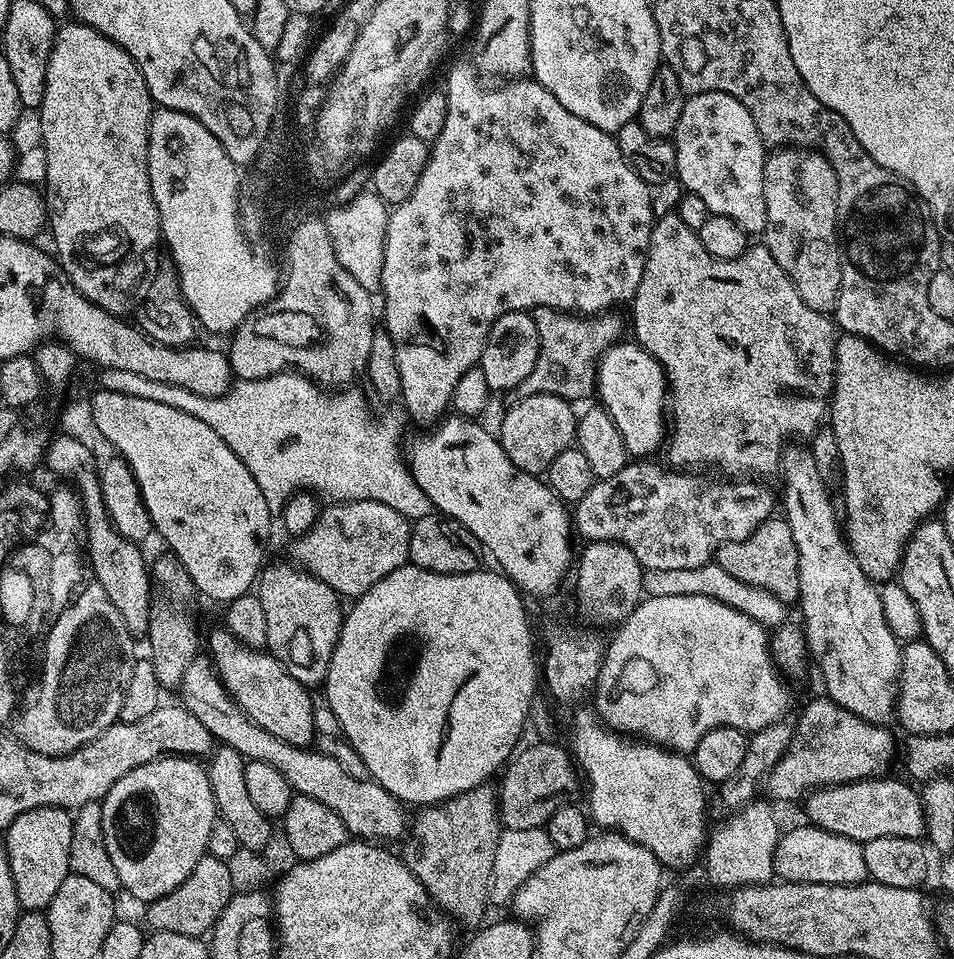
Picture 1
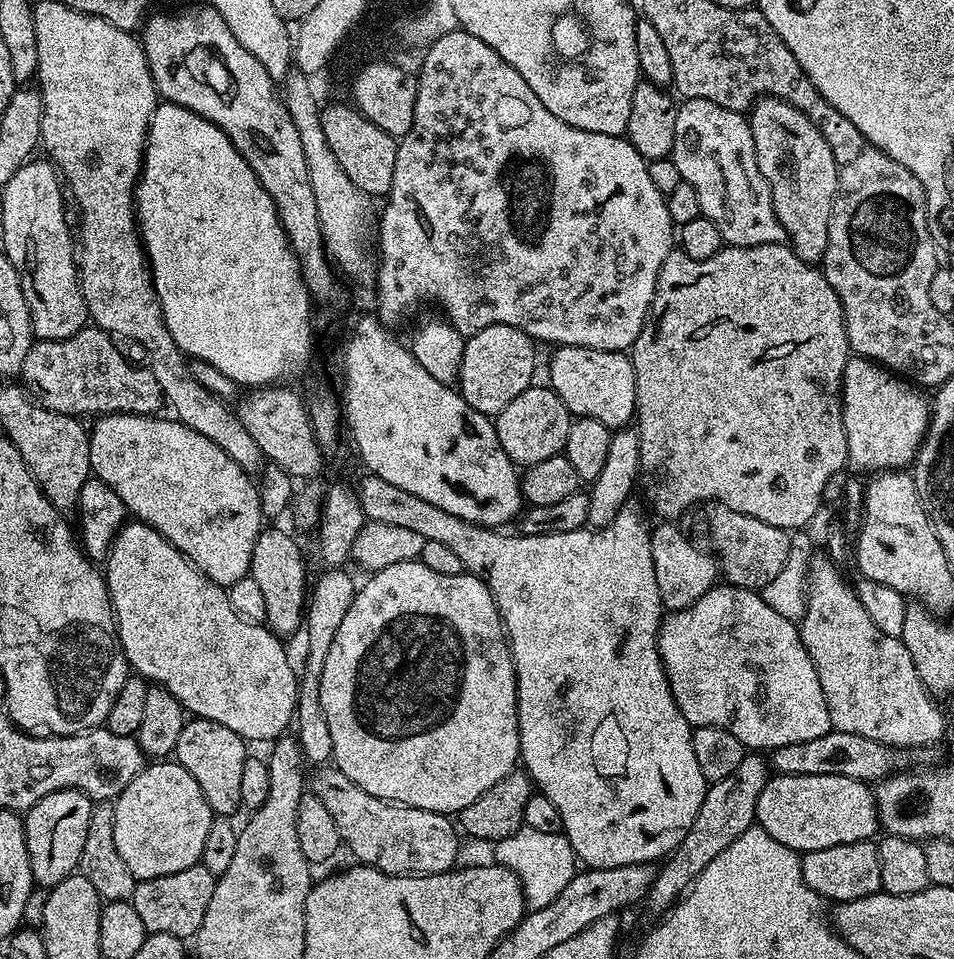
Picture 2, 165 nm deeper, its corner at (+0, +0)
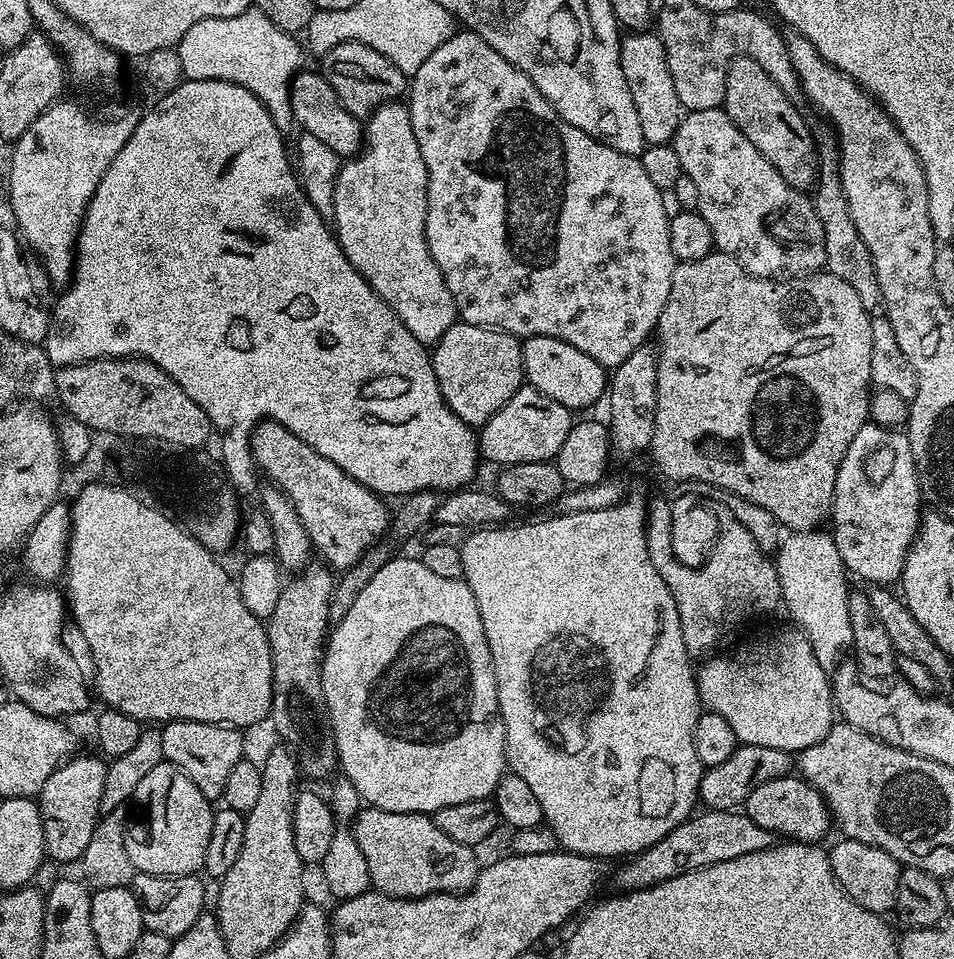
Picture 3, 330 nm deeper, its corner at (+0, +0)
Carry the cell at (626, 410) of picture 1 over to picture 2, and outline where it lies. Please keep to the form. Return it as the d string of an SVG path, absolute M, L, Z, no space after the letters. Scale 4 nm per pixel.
M569 344L557 347L548 364L548 380L552 391L562 398L573 417L594 418L610 430L633 423L636 415L636 383L632 361L625 353L594 350Z

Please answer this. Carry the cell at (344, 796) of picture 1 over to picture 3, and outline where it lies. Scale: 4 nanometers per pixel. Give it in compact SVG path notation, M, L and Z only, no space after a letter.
M365 807L352 826L352 836L369 866L371 887L399 900L433 896L439 892L469 891L476 881L478 863L469 845L443 834L431 815L420 812L384 811Z

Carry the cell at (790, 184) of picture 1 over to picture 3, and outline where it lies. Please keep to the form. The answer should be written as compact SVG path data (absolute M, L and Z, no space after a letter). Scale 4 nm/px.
M737 56L726 74L726 94L722 105L724 112L732 119L734 126L754 142L758 154L790 182L790 186L808 190L818 180L818 153L813 129L808 129L797 105L781 90L778 82L745 56Z

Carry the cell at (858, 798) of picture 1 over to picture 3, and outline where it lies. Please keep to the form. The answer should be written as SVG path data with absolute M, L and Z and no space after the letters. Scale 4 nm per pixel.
M796 774L774 778L774 782L765 782L762 786L758 786L758 790L750 790L742 808L751 820L762 826L762 830L770 830L773 837L787 838L789 841L802 844L823 841L828 827L831 829L834 824L822 794L818 794L818 790L814 790Z

